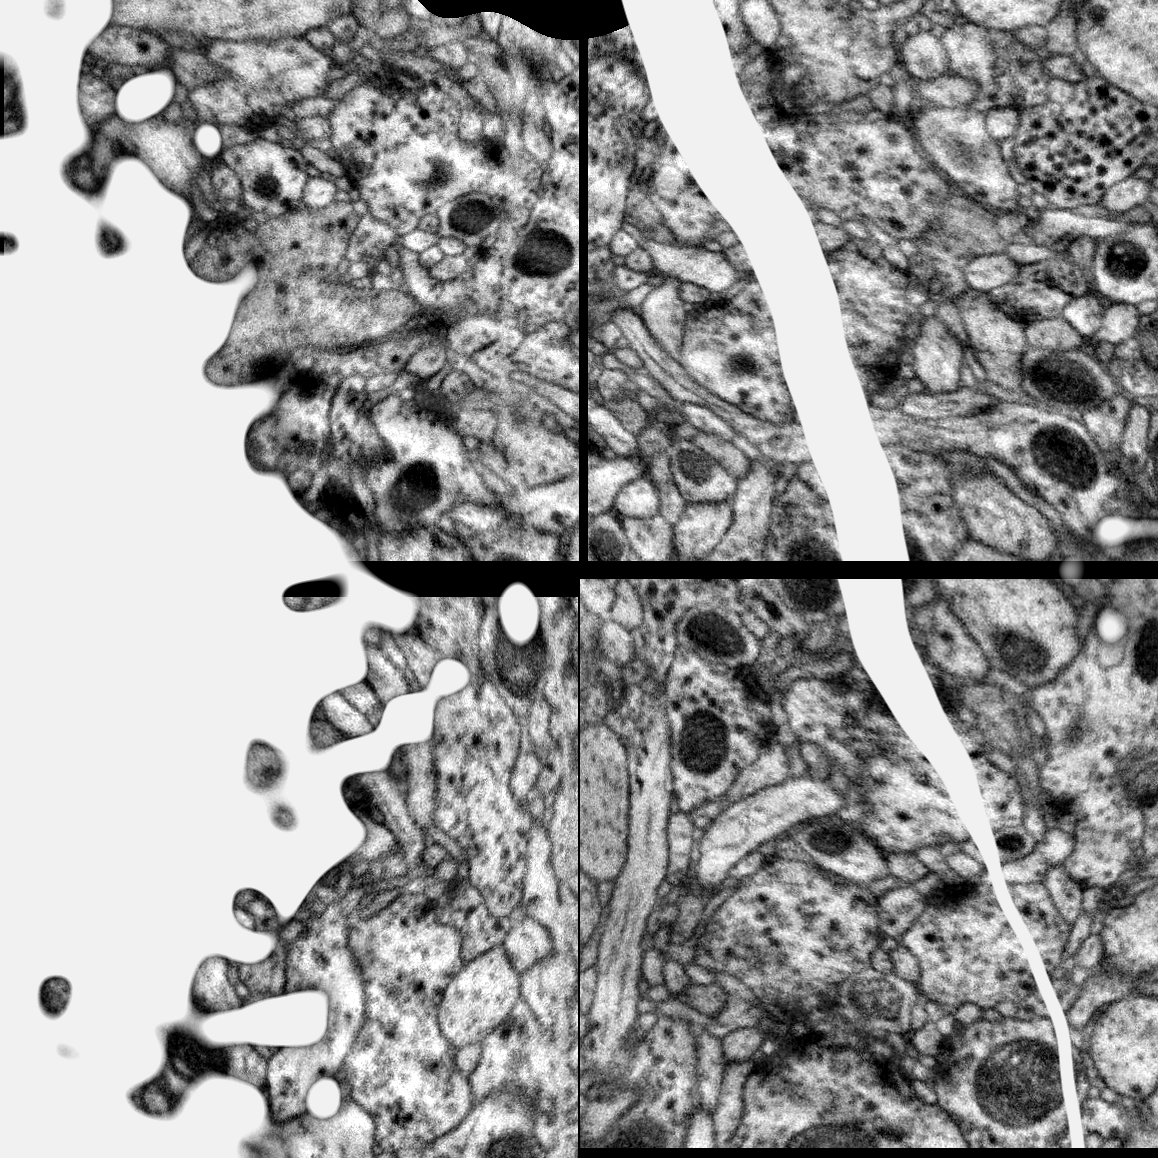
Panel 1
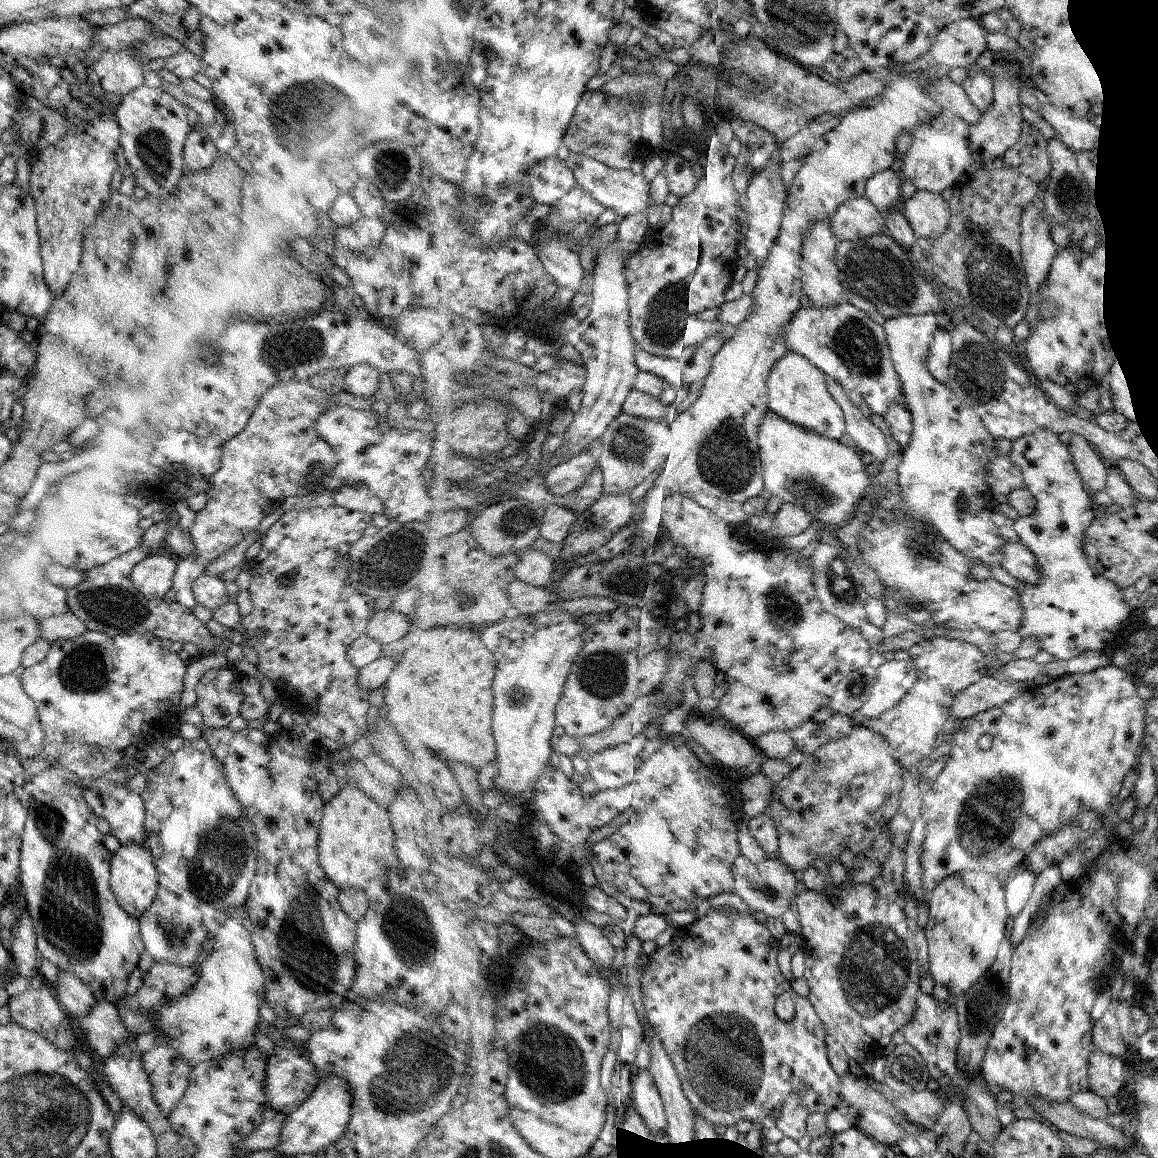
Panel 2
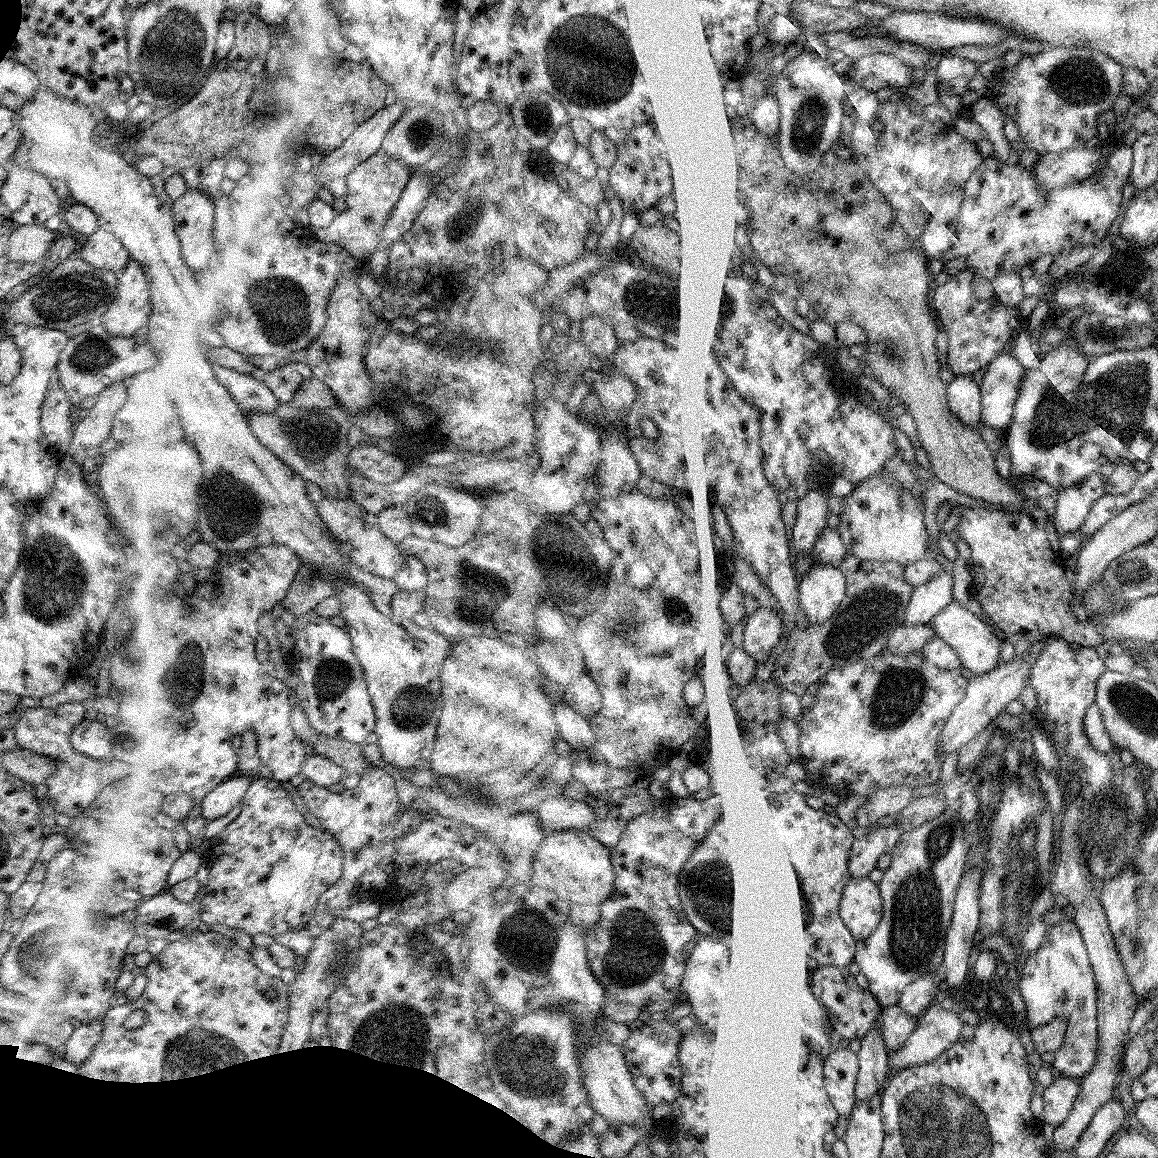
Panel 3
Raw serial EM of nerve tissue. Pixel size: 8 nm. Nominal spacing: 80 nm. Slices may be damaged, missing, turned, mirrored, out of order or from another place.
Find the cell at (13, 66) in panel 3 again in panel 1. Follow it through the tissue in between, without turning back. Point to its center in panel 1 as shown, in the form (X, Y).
(1133, 193)

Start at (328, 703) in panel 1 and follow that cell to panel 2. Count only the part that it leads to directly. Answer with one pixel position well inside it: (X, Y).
(265, 463)

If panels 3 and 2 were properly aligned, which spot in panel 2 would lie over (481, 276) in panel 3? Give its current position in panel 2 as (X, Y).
(474, 321)

